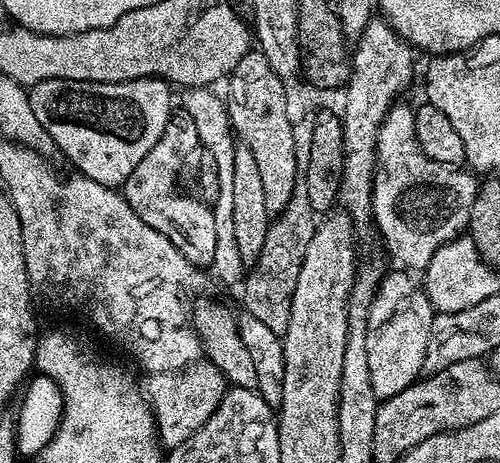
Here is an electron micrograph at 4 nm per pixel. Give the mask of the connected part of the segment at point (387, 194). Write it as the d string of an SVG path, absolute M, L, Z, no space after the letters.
M400 104L391 106L377 132L371 220L376 223L380 237L388 247L395 264L404 271L420 271L420 261L410 261L408 257L410 247L414 247L412 243L420 241L420 213L424 211L426 217L428 211L428 219L432 217L436 221L442 221L438 223L434 233L453 233L454 235L450 235L450 241L456 239L467 230L468 209L474 203L477 182L472 181L471 172L460 167L434 163L434 159L421 151L414 135L416 115L413 106Z

